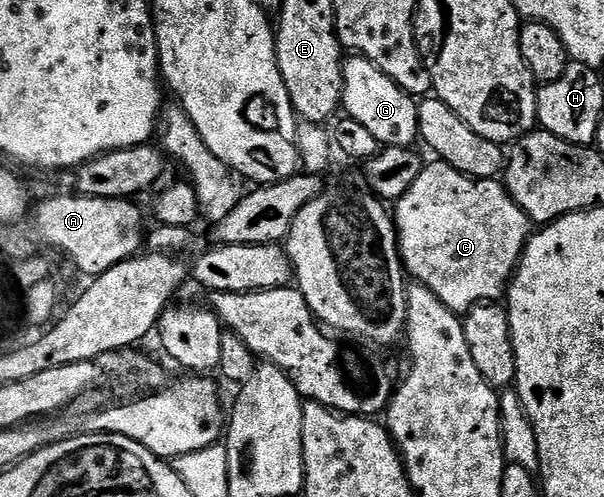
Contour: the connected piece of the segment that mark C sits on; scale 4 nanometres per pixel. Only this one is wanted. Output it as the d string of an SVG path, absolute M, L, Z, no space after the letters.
M433 160L430 166L429 163L422 165L415 184L411 184L411 188L407 188L403 197L396 199L395 206L397 206L397 214L395 210L397 248L401 251L401 265L405 267L410 279L431 288L431 292L435 292L435 296L439 296L439 300L443 300L443 304L447 304L447 308L458 316L464 315L474 306L493 304L506 297L509 283L513 281L514 273L521 264L521 255L525 253L525 246L531 237L531 229L529 230L531 219L528 214L521 211L519 204L510 196L500 181L491 178L473 178L470 174L464 174L451 168L443 161Z

